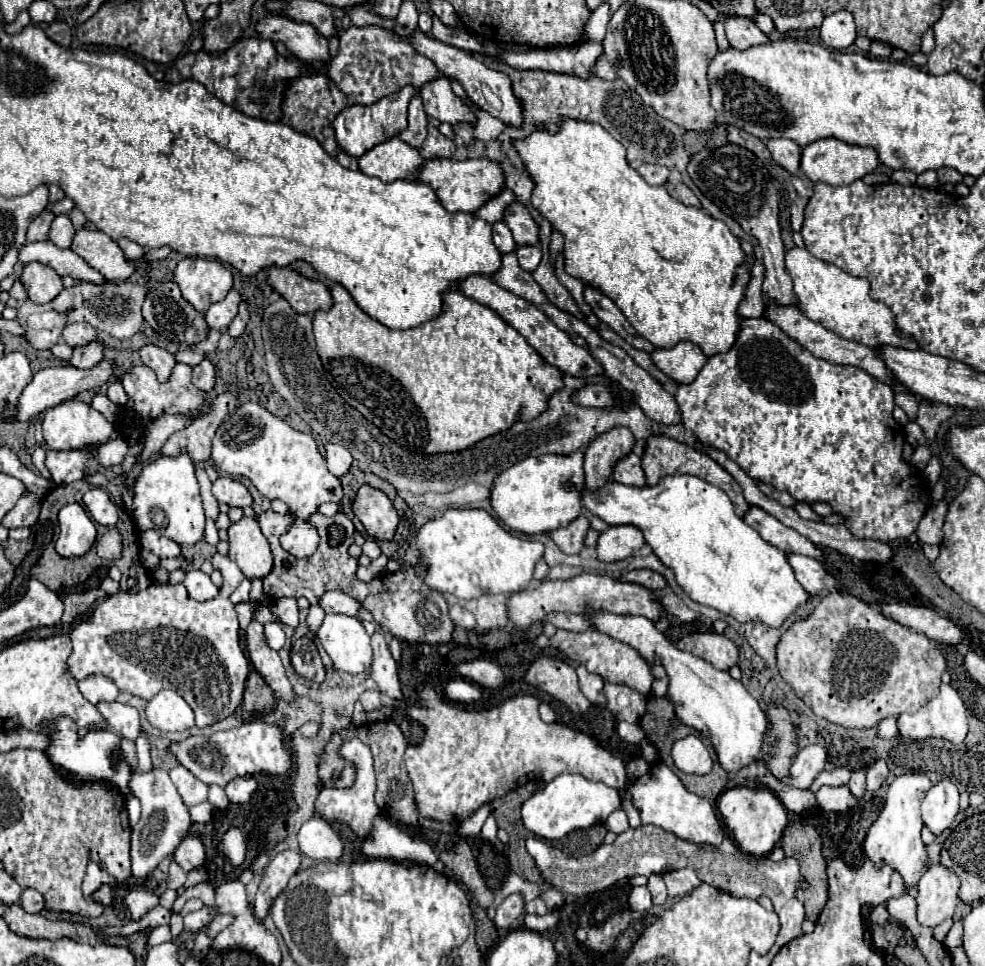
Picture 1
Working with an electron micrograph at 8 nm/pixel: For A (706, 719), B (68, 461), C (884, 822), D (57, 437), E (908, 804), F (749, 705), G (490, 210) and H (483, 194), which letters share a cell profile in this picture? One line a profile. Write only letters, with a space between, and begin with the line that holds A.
A F
B
C E
D
G
H

